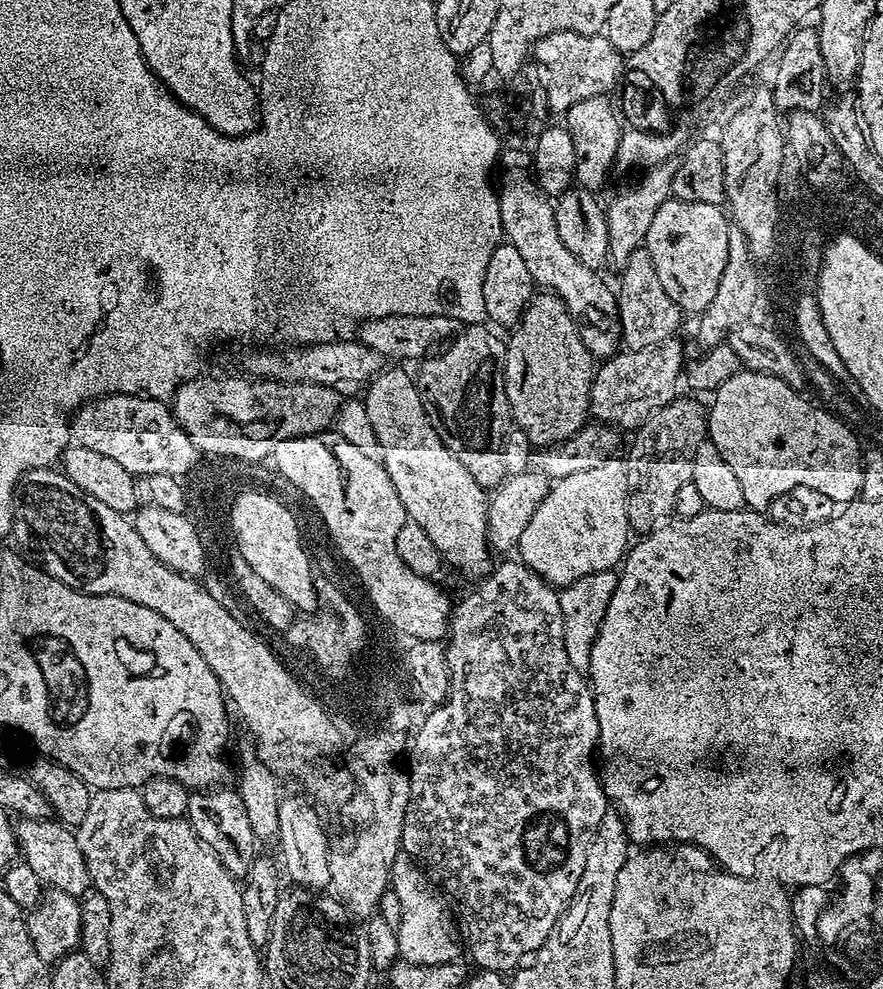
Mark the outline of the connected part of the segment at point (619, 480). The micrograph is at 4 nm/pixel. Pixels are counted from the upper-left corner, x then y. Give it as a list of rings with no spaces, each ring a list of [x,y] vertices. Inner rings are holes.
[[[613,458],[597,470],[570,474],[560,481],[555,481],[523,532],[516,547],[521,563],[534,570],[553,587],[563,588],[592,573],[613,571],[623,561],[630,544],[628,536],[631,537],[632,534],[629,526],[632,485],[625,463],[618,461],[619,459]]]

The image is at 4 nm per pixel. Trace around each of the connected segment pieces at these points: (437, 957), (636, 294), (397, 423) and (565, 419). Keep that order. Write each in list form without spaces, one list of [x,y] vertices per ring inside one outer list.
[[[398,856],[393,864],[390,885],[390,891],[401,902],[401,922],[395,930],[399,959],[408,960],[412,964],[434,966],[442,962],[460,960],[462,956],[462,932],[458,927],[457,917],[449,901],[437,891],[434,884],[432,889],[431,883],[433,884],[433,881],[426,875],[425,869],[411,856]]]
[[[642,246],[638,250],[634,250],[634,254],[628,258],[622,272],[624,274],[620,278],[620,288],[618,287],[616,298],[616,315],[623,347],[627,351],[637,352],[673,339],[680,328],[682,313],[674,302],[674,298],[670,298],[670,294],[666,294],[665,288],[662,287],[662,282],[658,278],[658,270],[654,270],[654,262],[650,258],[647,247]]]
[[[389,367],[374,377],[367,385],[368,393],[362,396],[374,434],[378,434],[384,469],[398,490],[398,498],[402,498],[405,517],[426,532],[443,556],[443,563],[453,564],[464,576],[483,578],[494,564],[488,541],[490,500],[486,489],[478,486],[470,470],[450,454],[420,398],[415,379],[400,368]]]
[[[547,290],[533,295],[513,332],[516,333],[506,340],[508,353],[504,359],[504,385],[515,427],[526,433],[533,445],[558,446],[589,423],[594,357],[580,337],[576,317],[568,313],[567,306],[553,292]]]

